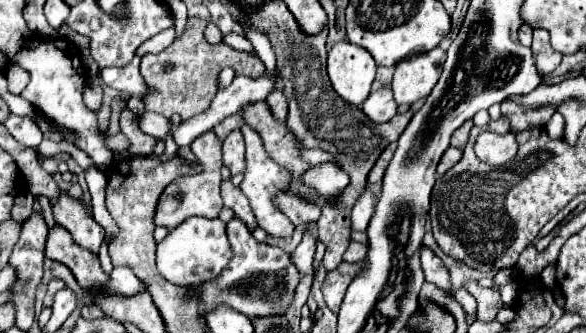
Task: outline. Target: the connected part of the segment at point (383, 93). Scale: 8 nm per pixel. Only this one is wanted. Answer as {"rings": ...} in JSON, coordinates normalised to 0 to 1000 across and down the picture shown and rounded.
{"rings":[[[650,264],[643,276],[633,276],[630,294],[616,312],[619,336],[626,336],[626,348],[640,366],[657,366],[667,360],[677,342],[677,312],[671,300],[671,276],[667,264]]]}

